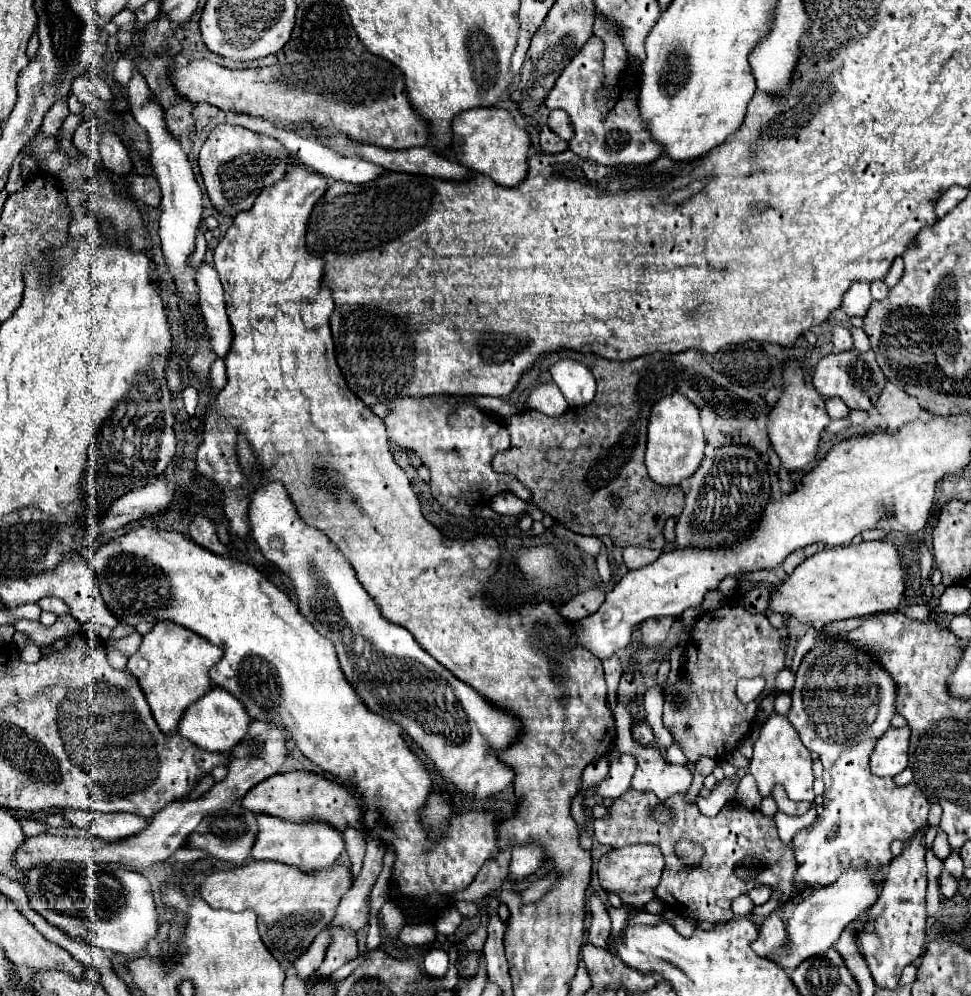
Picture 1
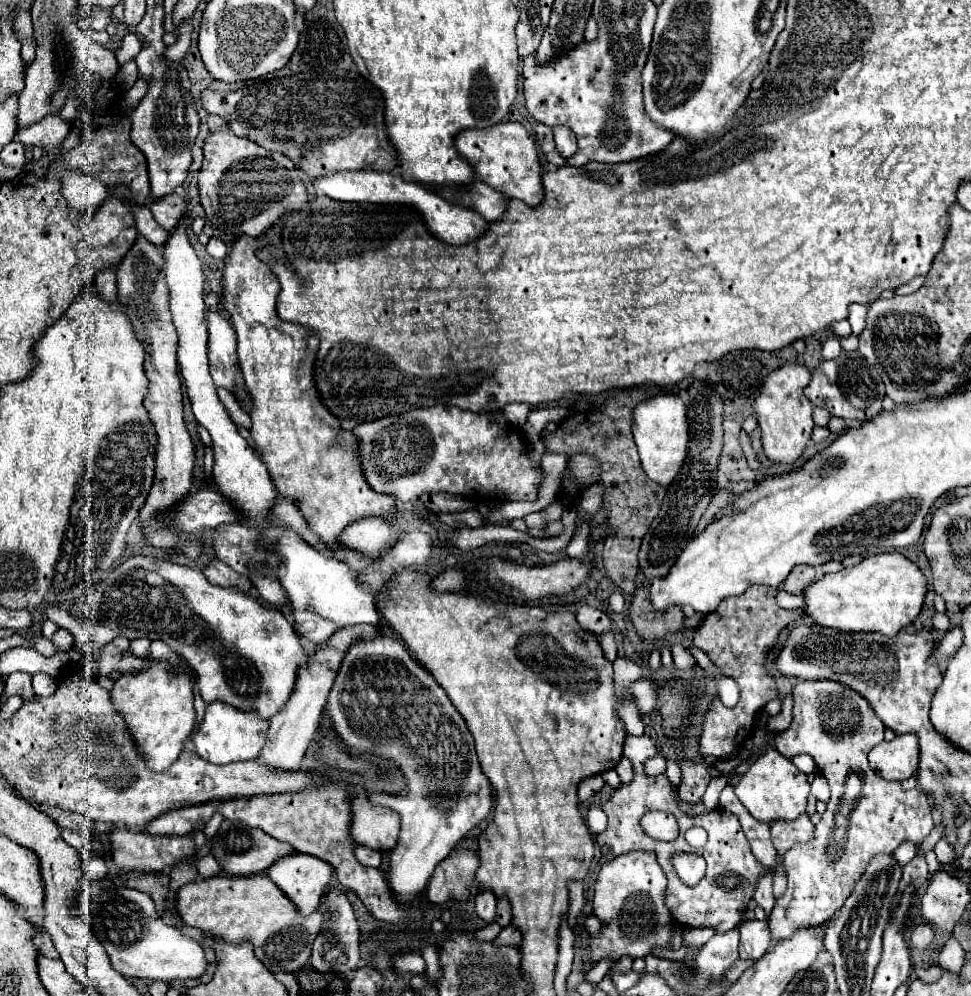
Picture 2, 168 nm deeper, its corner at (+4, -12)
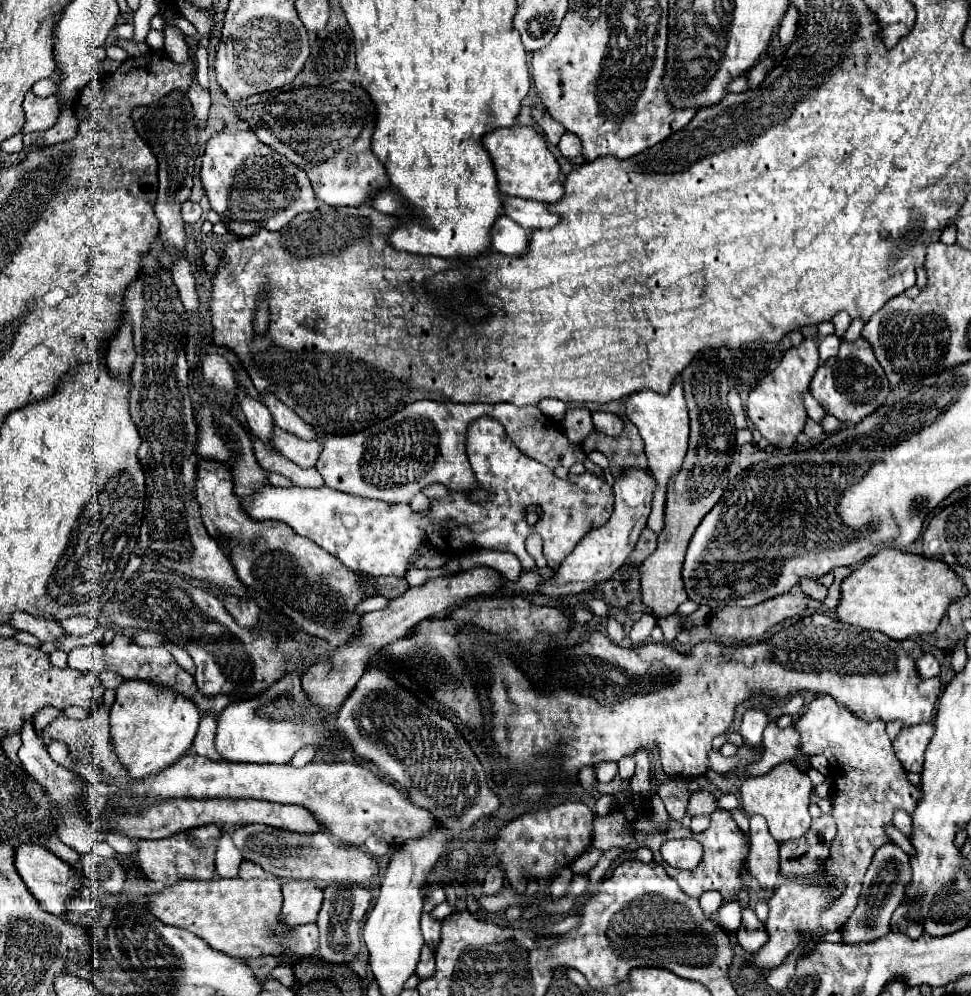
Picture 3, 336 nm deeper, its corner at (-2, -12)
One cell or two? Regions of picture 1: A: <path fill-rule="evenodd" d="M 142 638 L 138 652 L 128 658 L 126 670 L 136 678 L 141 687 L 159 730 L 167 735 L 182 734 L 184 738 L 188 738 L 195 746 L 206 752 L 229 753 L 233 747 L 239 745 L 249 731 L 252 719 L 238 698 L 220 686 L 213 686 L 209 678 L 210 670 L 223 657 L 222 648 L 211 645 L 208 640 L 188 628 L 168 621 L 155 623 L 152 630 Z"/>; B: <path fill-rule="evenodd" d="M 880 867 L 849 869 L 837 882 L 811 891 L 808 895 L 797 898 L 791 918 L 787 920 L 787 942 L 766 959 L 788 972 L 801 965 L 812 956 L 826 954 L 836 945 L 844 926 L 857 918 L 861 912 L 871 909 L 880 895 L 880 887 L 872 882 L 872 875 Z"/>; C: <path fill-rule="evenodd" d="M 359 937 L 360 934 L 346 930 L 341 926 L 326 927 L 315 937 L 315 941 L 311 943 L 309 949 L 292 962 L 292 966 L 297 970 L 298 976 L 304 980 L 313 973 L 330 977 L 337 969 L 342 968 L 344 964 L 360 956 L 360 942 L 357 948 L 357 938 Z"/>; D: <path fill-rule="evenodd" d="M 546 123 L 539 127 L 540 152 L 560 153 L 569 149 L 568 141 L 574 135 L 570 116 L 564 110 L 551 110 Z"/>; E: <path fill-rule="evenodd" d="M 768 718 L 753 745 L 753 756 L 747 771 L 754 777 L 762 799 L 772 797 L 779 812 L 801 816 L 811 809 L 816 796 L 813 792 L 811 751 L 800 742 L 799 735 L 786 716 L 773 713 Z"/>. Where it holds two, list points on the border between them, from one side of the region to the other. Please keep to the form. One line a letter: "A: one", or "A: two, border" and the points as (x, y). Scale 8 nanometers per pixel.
A: two, border (213, 686), (182, 714), (178, 721), (176, 732)
B: one
C: two, border (329, 927), (329, 940), (323, 953), (323, 959), (316, 972)
D: two, border (546, 122), (559, 136), (567, 141)
E: two, border (771, 796), (770, 793), (779, 784), (791, 799), (806, 800), (811, 803)

